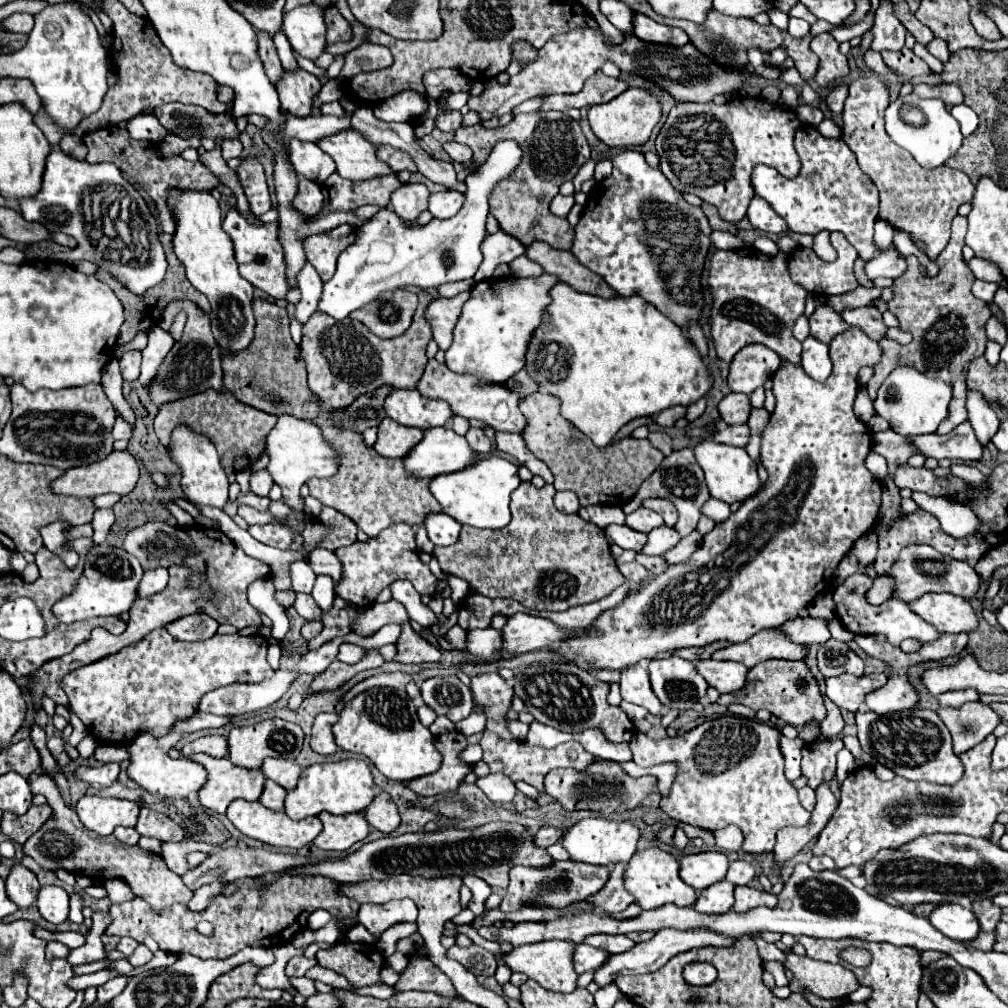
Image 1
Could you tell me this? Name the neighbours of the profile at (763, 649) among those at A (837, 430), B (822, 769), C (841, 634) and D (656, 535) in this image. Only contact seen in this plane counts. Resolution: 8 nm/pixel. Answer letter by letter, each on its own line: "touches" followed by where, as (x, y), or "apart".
A: touches (754, 635)
B: apart
C: apart
D: apart

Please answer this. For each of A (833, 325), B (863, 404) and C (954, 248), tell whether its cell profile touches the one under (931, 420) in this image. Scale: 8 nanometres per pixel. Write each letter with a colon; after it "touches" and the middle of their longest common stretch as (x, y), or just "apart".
A: apart
B: touches (874, 407)
C: touches (929, 377)

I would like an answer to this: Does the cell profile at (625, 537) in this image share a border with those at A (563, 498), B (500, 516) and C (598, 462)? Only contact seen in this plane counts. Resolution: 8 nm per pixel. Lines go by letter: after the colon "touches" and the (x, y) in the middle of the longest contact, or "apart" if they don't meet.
A: apart
B: apart
C: apart

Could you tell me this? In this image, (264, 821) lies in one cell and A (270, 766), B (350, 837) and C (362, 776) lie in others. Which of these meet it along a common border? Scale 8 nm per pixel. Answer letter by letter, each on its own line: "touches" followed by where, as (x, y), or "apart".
A: apart
B: touches (320, 831)
C: touches (298, 819)

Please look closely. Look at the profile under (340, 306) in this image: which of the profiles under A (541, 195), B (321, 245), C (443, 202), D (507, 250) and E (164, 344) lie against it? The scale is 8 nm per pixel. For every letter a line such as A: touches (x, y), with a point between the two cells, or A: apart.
A: touches (508, 175)
B: touches (339, 256)
C: touches (455, 214)
D: touches (482, 257)
E: apart

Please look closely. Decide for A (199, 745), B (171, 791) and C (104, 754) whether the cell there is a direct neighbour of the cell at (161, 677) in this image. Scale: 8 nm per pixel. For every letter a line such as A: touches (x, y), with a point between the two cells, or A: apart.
A: apart
B: touches (150, 736)
C: touches (112, 745)

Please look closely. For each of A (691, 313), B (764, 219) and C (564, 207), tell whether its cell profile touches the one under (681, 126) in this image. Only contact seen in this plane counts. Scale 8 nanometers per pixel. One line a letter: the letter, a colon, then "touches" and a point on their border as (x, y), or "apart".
A: touches (669, 181)
B: touches (749, 204)
C: apart

